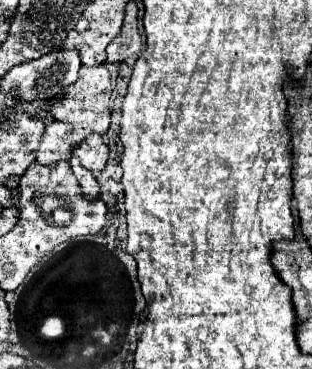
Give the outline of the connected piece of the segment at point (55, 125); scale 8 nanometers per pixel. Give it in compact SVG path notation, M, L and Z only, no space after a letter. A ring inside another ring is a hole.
M54 121L46 126L38 154L36 154L36 162L38 164L56 164L60 160L64 160L72 146L68 142L64 142L64 134L70 132L72 127L65 122Z

